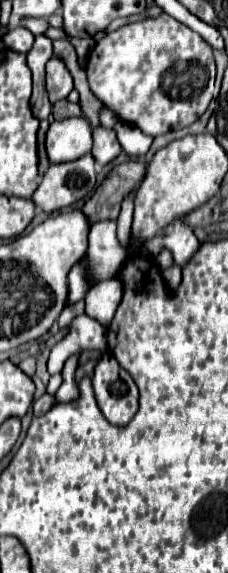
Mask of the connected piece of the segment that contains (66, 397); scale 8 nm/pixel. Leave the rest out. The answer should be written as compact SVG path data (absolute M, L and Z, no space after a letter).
M80 352L74 354L66 364L64 364L64 370L62 370L62 376L64 376L64 382L62 386L58 388L56 392L56 400L58 402L70 402L74 398L78 398L78 386L74 382L74 370L78 366L78 358L80 358Z

